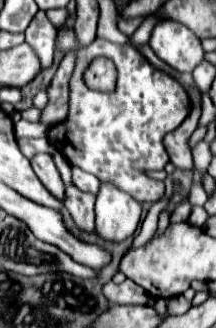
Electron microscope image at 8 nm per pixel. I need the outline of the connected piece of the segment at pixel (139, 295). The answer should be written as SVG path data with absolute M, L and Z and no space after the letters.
M125 279L121 285L115 285L113 281L107 283L103 287L103 295L107 297L109 303L117 303L117 305L131 305L131 303L139 303L139 305L147 305L149 295L145 293L145 289L141 289L137 283Z

